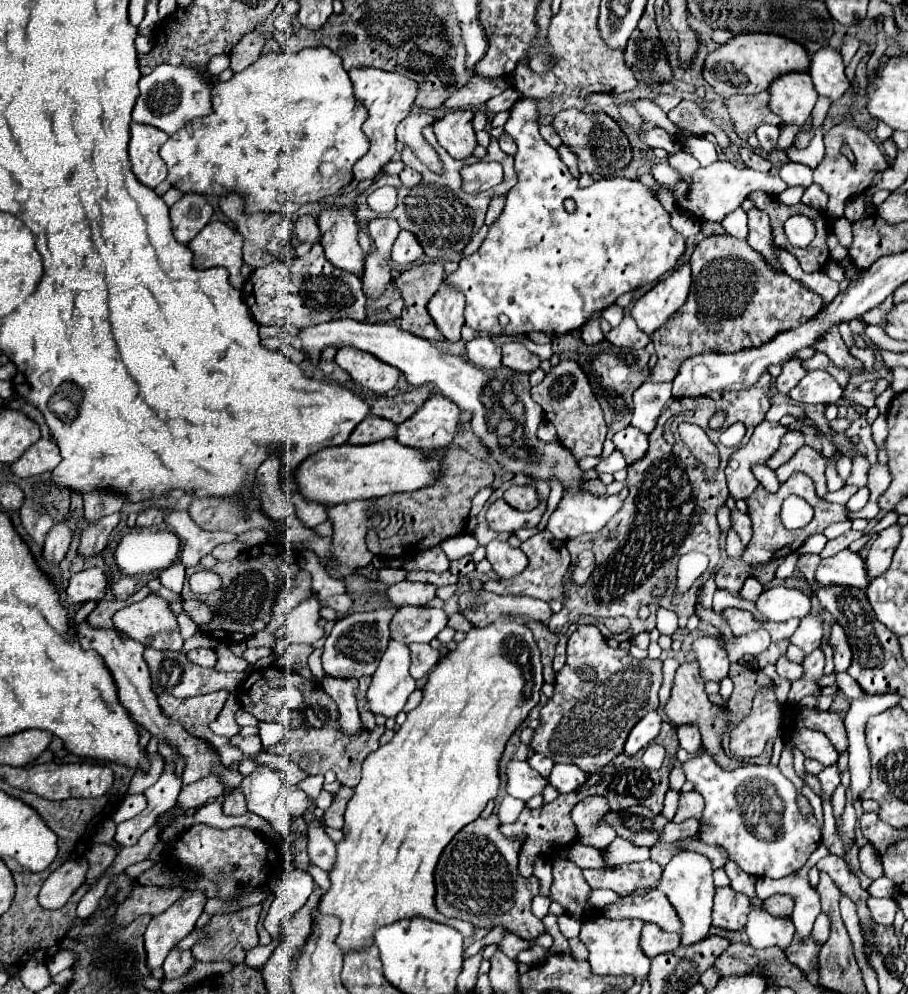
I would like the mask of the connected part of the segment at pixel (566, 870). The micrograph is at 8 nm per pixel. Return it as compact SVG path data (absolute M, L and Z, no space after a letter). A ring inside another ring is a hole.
M557 858L551 862L553 866L553 886L551 900L559 902L565 912L585 912L589 884L585 882L581 868L565 858Z

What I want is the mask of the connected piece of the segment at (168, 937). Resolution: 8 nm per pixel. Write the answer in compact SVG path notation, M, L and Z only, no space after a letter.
M189 890L163 914L151 918L145 932L145 952L149 970L159 968L167 958L169 950L177 946L177 942L183 940L195 928L195 922L203 912L205 902L205 892Z

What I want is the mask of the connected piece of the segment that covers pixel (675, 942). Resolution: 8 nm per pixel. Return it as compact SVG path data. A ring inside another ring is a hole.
M643 924L643 932L641 932L641 940L639 940L641 952L649 958L655 958L659 954L665 952L673 952L679 948L679 934L669 934L669 932L661 932L657 926L653 924Z

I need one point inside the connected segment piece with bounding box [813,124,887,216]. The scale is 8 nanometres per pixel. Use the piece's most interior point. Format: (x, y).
(836, 175)

